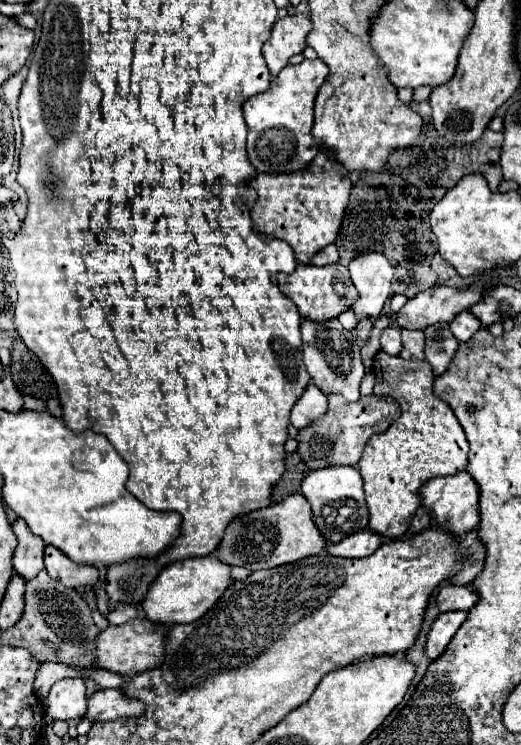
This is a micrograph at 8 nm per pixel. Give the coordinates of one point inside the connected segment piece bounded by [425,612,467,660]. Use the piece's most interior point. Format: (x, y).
(444, 628)

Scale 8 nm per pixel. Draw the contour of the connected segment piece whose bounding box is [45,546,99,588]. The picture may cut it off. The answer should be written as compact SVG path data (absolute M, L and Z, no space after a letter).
M45 546L45 568L53 580L59 580L67 588L93 586L99 578L97 568L87 564L75 564L55 546Z

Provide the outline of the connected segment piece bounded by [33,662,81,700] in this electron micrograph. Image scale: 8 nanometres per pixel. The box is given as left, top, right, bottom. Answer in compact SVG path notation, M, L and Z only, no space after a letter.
M41 664L41 668L37 670L37 676L35 676L35 694L39 696L39 700L45 700L47 694L49 694L49 688L61 680L61 678L67 678L67 676L81 676L77 674L73 668L65 668L63 664Z

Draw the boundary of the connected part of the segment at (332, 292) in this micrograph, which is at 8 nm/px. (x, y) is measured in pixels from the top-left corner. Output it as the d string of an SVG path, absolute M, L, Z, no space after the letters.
M299 264L293 274L279 274L277 276L279 290L293 300L299 314L313 322L327 322L331 318L337 318L341 312L349 310L351 304L359 298L351 278L349 270L343 264L329 264L329 266L303 266Z

